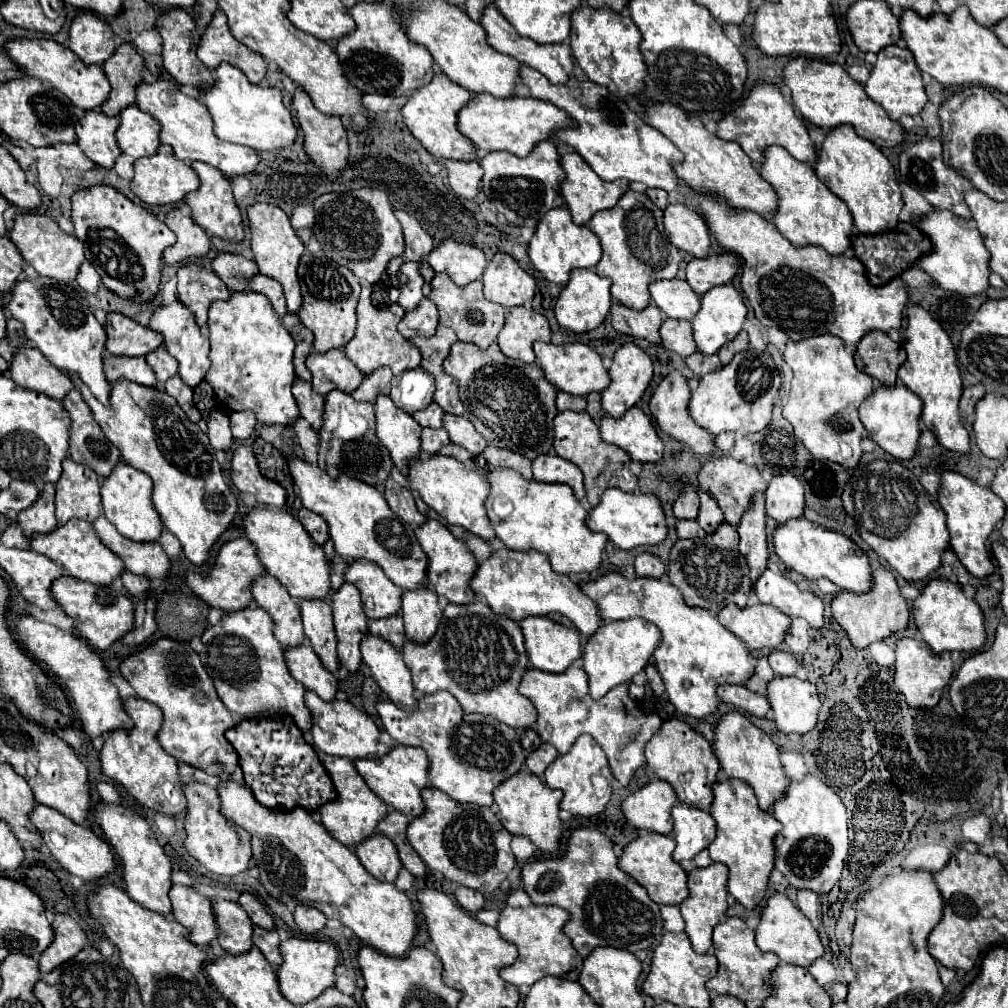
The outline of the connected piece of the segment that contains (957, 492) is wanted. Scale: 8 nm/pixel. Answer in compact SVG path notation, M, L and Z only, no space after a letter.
M942 472L940 488L938 488L938 504L946 512L950 548L956 552L958 560L966 566L970 574L978 578L988 576L994 568L992 568L992 560L986 548L986 540L990 532L994 530L994 524L1004 518L1004 502L990 488L980 486L958 472Z

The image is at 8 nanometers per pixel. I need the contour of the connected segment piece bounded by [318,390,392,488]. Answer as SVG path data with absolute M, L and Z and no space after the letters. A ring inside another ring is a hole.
M332 390L326 396L326 406L324 406L324 424L320 428L320 450L318 450L318 466L322 470L326 470L332 478L336 478L338 474L338 466L344 466L346 472L352 478L358 478L370 486L380 488L382 482L386 482L386 478L390 476L390 468L392 468L392 460L388 450L380 444L378 436L376 436L376 422L374 422L374 406L370 402L358 402L354 400L350 394L342 392L342 390ZM340 408L346 408L352 414L362 416L368 422L368 430L364 432L364 436L360 440L352 440L352 442L342 442L334 436L334 430L338 428L340 422Z

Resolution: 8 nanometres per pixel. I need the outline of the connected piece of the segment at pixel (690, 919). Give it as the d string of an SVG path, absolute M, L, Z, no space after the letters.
M716 862L706 866L706 868L692 870L688 874L690 896L680 904L680 912L682 912L682 918L686 922L686 934L692 942L692 948L698 954L706 954L712 948L712 930L722 920L722 916L728 908L728 904L726 904L726 896L728 896L726 876L728 876L728 868L724 864L716 864Z

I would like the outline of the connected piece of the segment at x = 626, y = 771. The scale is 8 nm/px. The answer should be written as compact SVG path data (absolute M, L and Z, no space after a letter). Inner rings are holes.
M530 666L526 668L520 680L518 692L534 704L538 712L534 728L544 742L552 744L560 754L566 754L580 734L590 734L608 756L612 774L618 778L622 786L628 786L634 772L644 764L642 748L658 732L662 724L658 714L654 712L642 714L642 710L638 710L640 706L628 696L628 684L614 686L614 690L604 694L600 700L592 700L588 696L586 672L578 666L570 666L562 674L542 672ZM626 746L628 746L628 758L624 756Z

